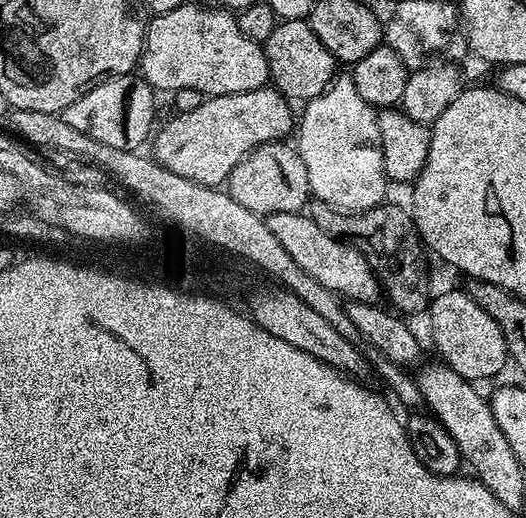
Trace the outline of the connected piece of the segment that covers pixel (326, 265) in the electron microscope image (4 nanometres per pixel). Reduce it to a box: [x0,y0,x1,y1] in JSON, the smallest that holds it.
[266,213,384,304]

